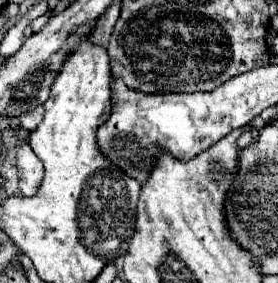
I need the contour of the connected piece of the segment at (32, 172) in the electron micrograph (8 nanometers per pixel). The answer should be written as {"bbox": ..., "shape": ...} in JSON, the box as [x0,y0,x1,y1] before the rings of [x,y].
{"bbox":[16,139,44,195],"shape":[[[18,139],[16,145],[16,167],[18,167],[18,185],[22,195],[34,195],[44,177],[44,165],[34,155],[28,139]]]}

